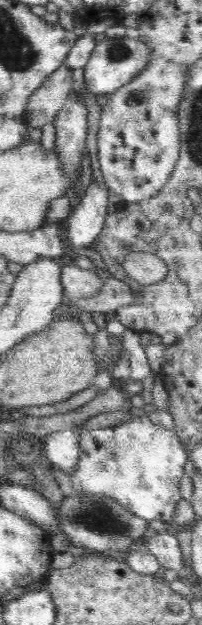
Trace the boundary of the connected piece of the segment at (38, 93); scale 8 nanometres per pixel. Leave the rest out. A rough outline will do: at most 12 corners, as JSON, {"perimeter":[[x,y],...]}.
{"perimeter":[[64,63],[29,97],[25,122],[53,122],[72,92]]}

